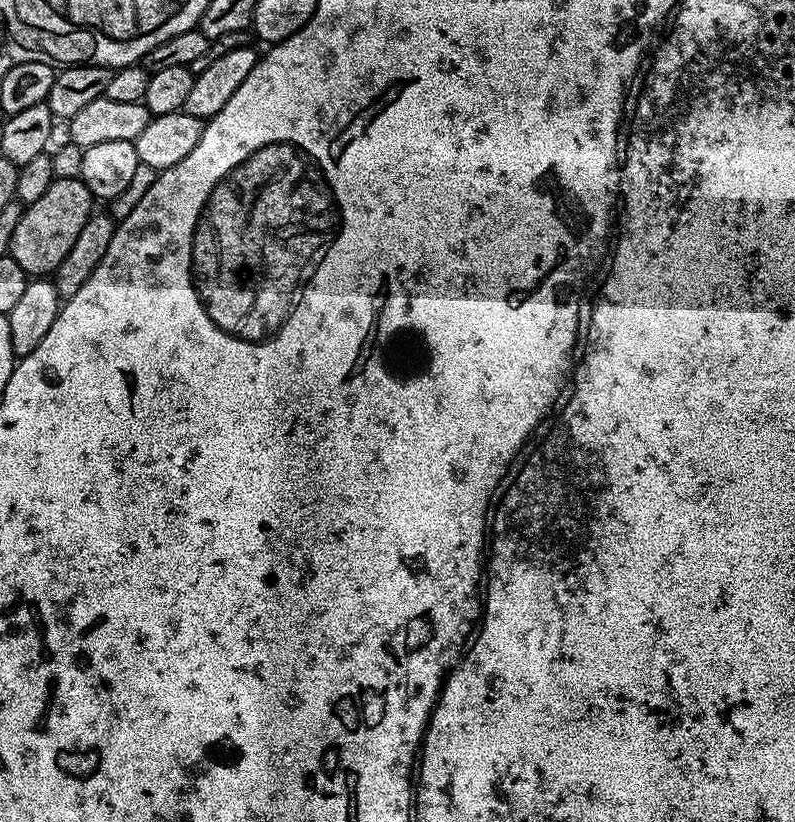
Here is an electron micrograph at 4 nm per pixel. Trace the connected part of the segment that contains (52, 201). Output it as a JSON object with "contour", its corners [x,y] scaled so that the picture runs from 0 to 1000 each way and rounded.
{"contour":[[[67,218],[58,236],[53,236],[53,241],[48,241],[48,246],[31,252],[23,276],[18,279],[18,290],[13,303],[18,319],[23,319],[23,324],[28,324],[28,328],[40,338],[55,338],[69,332],[78,314],[83,314],[83,309],[88,309],[88,299],[93,299],[93,293],[98,291],[98,283],[103,280],[103,275],[108,275],[112,263],[117,262],[116,248],[118,249],[116,232],[102,219]]]}

